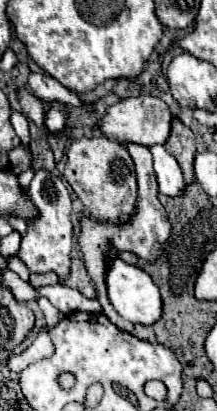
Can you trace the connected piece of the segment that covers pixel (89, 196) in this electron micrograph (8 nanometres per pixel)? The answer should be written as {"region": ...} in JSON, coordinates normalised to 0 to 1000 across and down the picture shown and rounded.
{"region":[[[433,328],[415,338],[341,338],[304,367],[304,411],[295,436],[323,445],[359,484],[415,513],[415,528],[479,543],[544,543],[544,533],[599,523],[627,499],[627,421],[599,372],[571,353],[479,328]]]}

